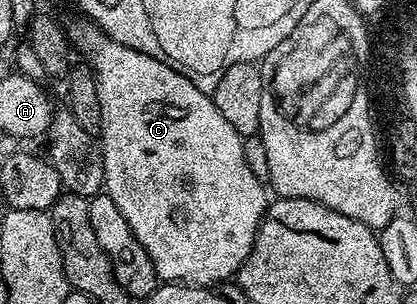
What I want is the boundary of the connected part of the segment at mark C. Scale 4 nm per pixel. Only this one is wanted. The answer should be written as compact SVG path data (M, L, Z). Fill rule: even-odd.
M88 18L73 20L67 24L67 35L69 43L82 56L84 63L93 74L93 80L97 84L99 92L99 110L101 111L101 134L99 145L105 171L104 191L119 206L119 214L127 218L127 226L131 226L131 234L139 238L139 246L147 250L147 258L151 258L151 266L155 266L155 274L158 281L171 284L191 284L199 288L210 286L221 286L232 281L237 271L243 266L243 262L251 254L253 243L257 237L257 231L261 225L261 219L265 217L267 199L265 200L266 185L247 166L247 158L243 158L243 137L223 118L219 106L215 106L210 93L199 90L179 70L171 70L159 58L151 58L151 54L143 54L139 50L131 50L131 46L123 46L115 42L99 25L94 24Z

